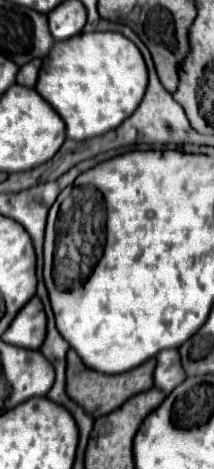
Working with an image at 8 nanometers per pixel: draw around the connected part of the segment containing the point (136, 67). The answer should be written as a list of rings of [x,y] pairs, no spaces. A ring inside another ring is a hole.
[[[119,32],[77,34],[65,42],[55,42],[53,50],[43,58],[35,90],[55,108],[67,126],[67,138],[87,140],[115,130],[139,106],[147,88],[147,68],[139,48]]]

